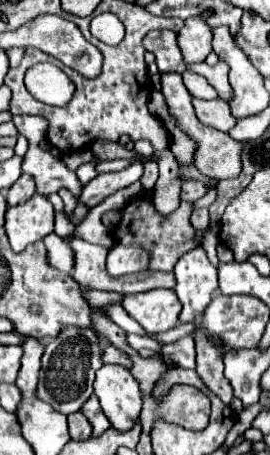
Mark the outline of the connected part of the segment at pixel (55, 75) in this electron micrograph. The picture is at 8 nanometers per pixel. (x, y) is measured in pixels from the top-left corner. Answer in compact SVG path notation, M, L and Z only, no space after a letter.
M53 64L31 66L25 72L25 86L33 98L51 106L65 106L75 90L71 80Z

